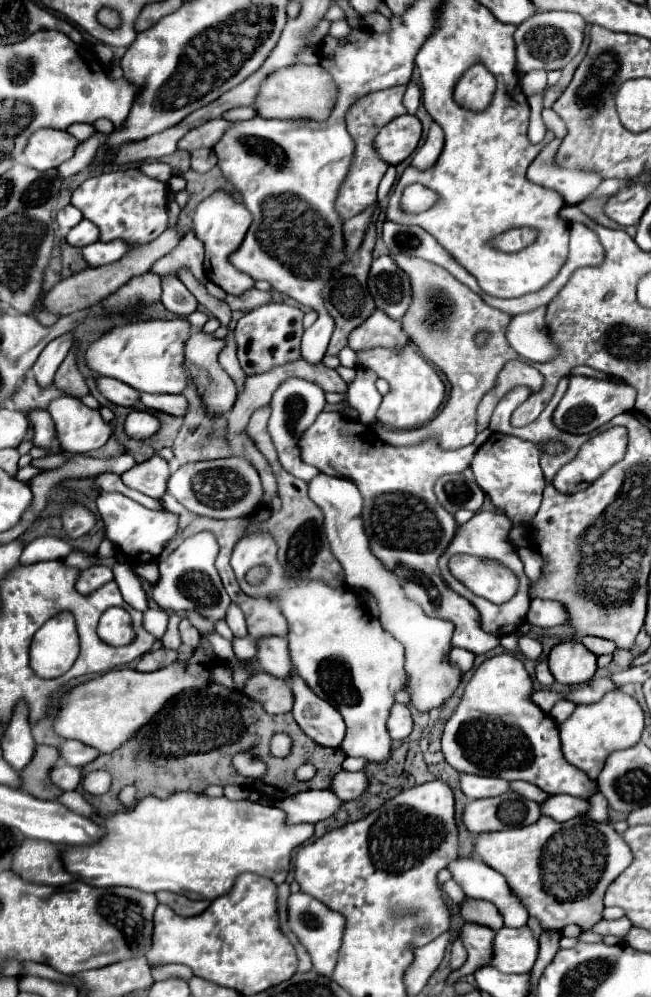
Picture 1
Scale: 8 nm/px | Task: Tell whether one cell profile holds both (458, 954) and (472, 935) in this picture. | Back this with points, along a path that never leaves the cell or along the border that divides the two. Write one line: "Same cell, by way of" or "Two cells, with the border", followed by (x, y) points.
Two cells, with the border (453, 971), (459, 970), (468, 959), (467, 950), (459, 934)

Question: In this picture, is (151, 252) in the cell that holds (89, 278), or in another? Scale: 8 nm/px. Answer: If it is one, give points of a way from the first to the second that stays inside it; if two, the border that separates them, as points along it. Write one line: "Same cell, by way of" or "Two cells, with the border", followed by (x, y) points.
Same cell, by way of (120, 268)

